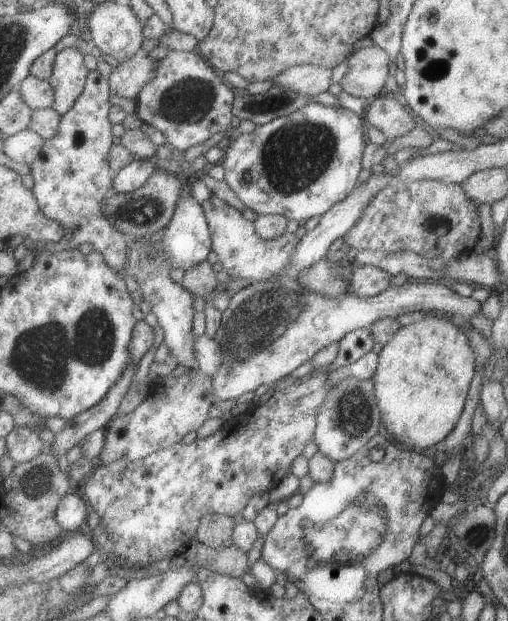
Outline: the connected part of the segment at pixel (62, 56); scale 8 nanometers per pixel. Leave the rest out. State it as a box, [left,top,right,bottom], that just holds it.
[48,47,90,116]

